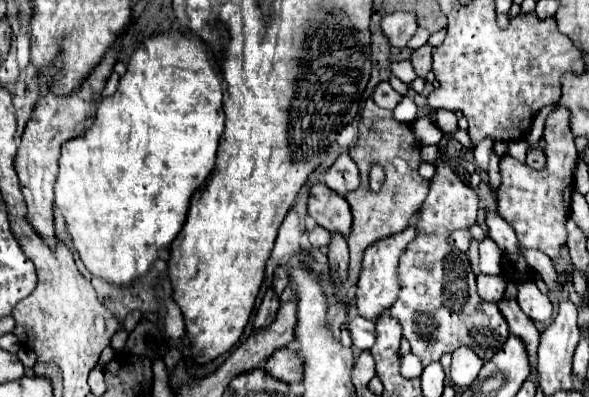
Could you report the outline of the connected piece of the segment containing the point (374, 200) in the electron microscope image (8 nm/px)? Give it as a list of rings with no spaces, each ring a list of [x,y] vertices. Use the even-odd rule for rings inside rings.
[[[367,98],[363,104],[361,120],[359,120],[359,140],[349,150],[349,156],[355,160],[361,172],[361,186],[355,192],[349,192],[345,196],[353,212],[353,230],[351,230],[351,236],[347,238],[351,262],[349,262],[349,278],[345,284],[355,286],[365,248],[379,238],[401,232],[411,222],[411,218],[419,212],[419,204],[423,204],[427,196],[429,180],[419,176],[419,164],[423,160],[421,160],[421,148],[413,134],[411,124],[397,122],[391,110],[379,108],[371,98]],[[373,166],[379,166],[385,170],[385,184],[381,186],[379,192],[373,192],[369,188],[369,170]]]

